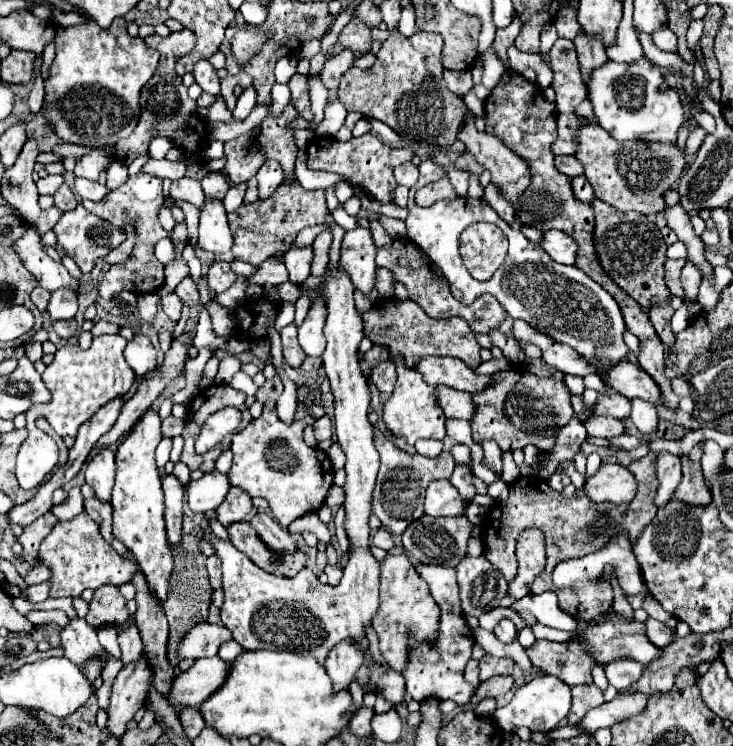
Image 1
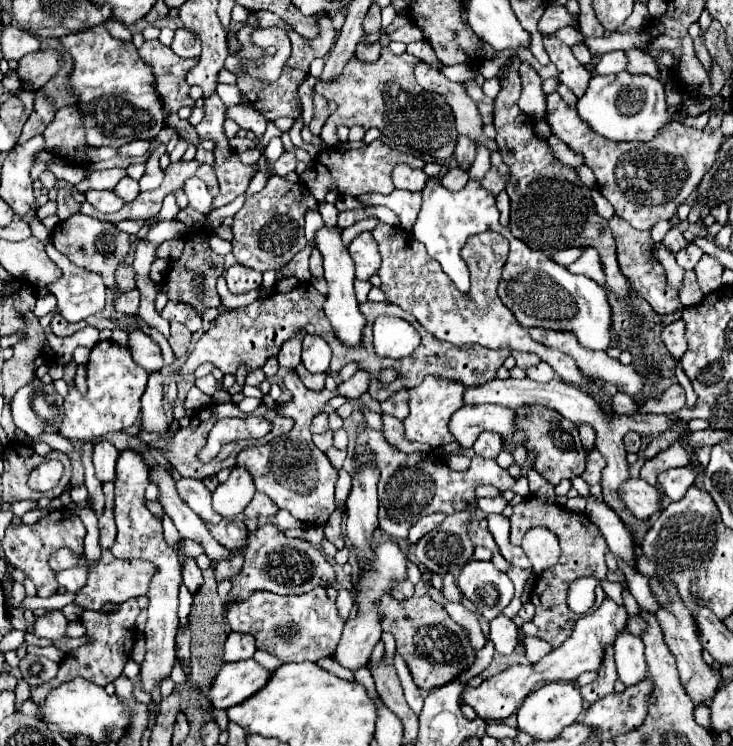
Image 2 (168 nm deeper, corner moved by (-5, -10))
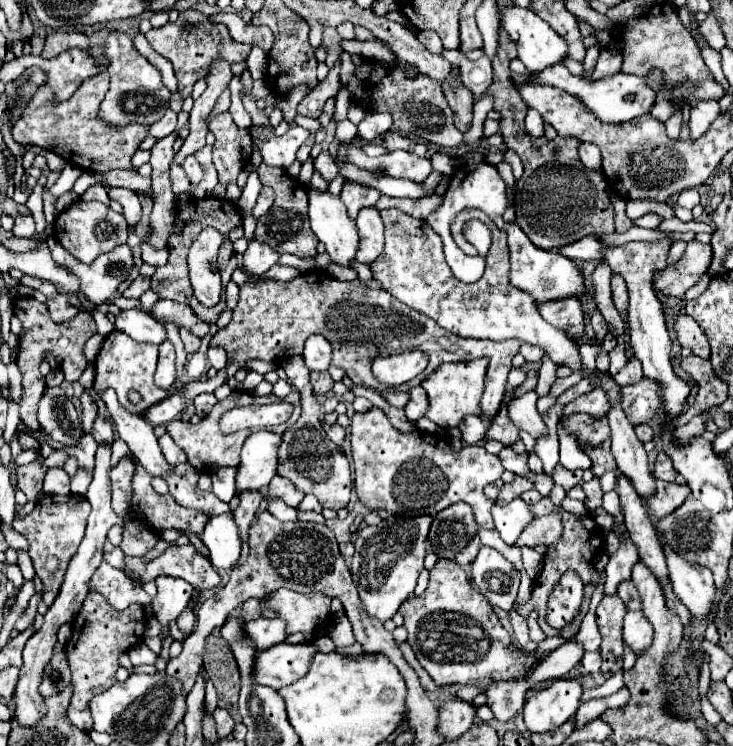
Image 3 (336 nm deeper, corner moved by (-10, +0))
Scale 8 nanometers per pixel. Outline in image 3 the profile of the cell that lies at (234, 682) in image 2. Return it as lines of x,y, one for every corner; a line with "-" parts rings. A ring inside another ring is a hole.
278,644
266,650
260,650
254,658
252,680
270,686
282,688
298,678
302,678
310,666
310,658
316,654
310,644

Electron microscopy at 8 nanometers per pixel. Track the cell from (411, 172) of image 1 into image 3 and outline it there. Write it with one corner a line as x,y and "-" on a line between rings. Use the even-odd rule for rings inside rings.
396,150
394,154
372,158
376,162
374,170
384,170
392,178
408,178
412,182
424,182
432,172
432,164
428,158
420,158
416,154

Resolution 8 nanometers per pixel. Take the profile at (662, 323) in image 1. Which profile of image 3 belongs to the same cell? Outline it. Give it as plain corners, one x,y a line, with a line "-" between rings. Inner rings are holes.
682,314
682,316
678,316
674,320
674,334
676,334
678,344
682,348
690,348
694,356
700,356
700,358
708,358
710,356
708,338
690,316

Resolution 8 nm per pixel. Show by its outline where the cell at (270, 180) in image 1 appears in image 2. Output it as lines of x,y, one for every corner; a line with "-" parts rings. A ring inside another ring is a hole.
283,152
283,156
273,164
273,168
279,176
287,176
289,172
295,170
295,166
297,166
297,158
293,152

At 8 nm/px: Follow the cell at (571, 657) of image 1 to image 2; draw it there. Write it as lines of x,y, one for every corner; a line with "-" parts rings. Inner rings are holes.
525,636
525,638
521,638
521,644
523,644
523,648
525,648
525,658
527,658
531,664
535,664
537,660
541,660
545,654
551,652
551,646
549,646
545,640
541,640
541,638

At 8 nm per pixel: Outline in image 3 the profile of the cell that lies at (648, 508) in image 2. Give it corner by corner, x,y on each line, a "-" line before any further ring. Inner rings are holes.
656,480
656,484
658,488
650,498
646,498
646,506
650,510
650,516
658,520
674,512
686,500
686,496
690,494
690,488
680,486
676,482
660,482
660,480

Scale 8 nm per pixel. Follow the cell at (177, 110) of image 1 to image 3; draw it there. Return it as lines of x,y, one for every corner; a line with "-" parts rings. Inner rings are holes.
182,14
176,22
168,22
162,28
152,28
144,36
160,56
168,58
174,64
174,72
176,72
176,78
178,78
178,92
180,92
182,98
188,98
192,94
194,82
204,78
210,62
217,59
225,59
230,64
245,61
252,47
234,41
226,25
208,22
204,18
200,22
194,22
196,28
192,32
182,34
180,26
182,26
184,20
188,20
188,14

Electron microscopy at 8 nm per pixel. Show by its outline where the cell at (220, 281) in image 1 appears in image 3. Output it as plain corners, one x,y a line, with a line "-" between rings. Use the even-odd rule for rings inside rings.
252,240
242,256
242,268
254,276
262,276
268,268
272,268
278,262
278,258
278,252
274,252
270,246

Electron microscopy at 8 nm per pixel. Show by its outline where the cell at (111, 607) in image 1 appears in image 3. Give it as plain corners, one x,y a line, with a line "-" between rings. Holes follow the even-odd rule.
88,594
82,610
74,618
74,628
78,638
70,638
66,642
68,648
68,666
72,672
72,702
68,706
66,716
80,730
92,730
92,718
88,714
88,702
94,694
108,690
116,682
116,670
120,668
120,656
132,648
134,644
143,641
146,616
140,604
132,604
128,612
114,610
100,594

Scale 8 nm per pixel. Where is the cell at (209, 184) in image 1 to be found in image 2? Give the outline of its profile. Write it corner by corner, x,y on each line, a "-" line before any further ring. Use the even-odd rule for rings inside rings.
201,164
201,168
197,170
197,176
207,184
209,194
215,196
217,194
217,178
213,176
213,168
209,164

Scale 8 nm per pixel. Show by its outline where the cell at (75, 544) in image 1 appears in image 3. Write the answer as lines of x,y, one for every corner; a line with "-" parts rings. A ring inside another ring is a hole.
192,544
170,546
158,558
146,562
144,558
124,558
124,572
128,576
138,576
142,584
156,580
158,576
176,576
190,582
194,588
210,590
220,584
220,576
212,570
208,558
200,556

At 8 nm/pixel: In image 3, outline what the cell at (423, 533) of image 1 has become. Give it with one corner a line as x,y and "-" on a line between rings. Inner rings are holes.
456,502
434,516
428,540
438,558
454,560
454,556
470,544
470,538
474,538
476,532
478,526
470,506
466,506
466,502

